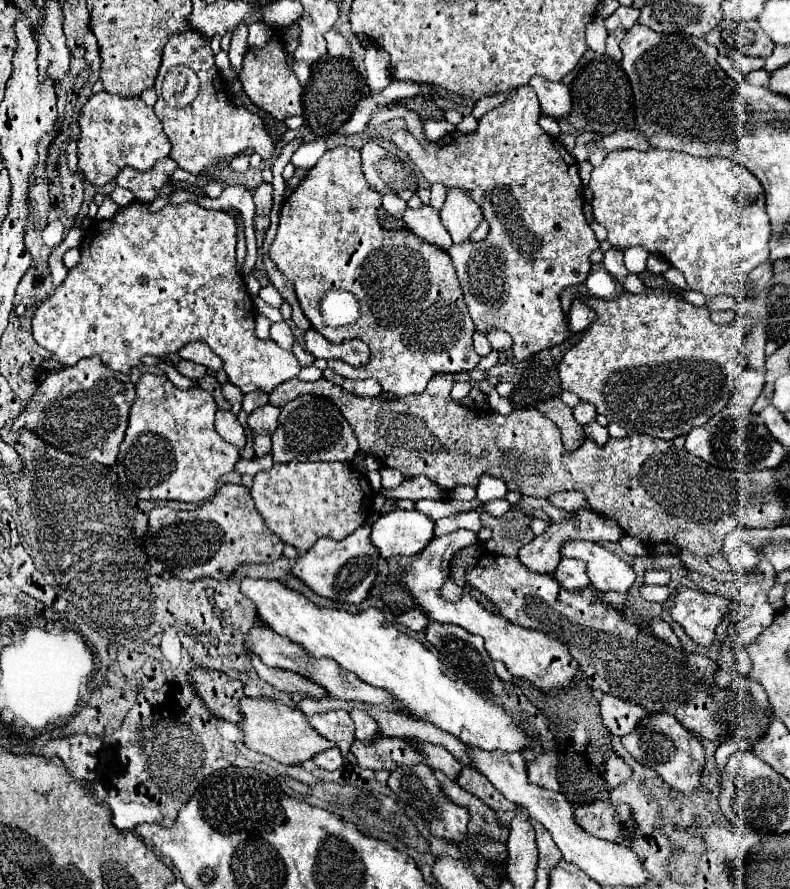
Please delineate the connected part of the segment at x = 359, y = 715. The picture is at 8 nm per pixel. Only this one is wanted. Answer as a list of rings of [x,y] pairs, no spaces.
[[[350,710],[348,714],[352,716],[352,722],[354,722],[354,726],[356,726],[356,738],[358,738],[358,740],[378,738],[378,736],[376,736],[378,724],[376,724],[376,720],[374,720],[370,714],[366,714],[364,710]]]

